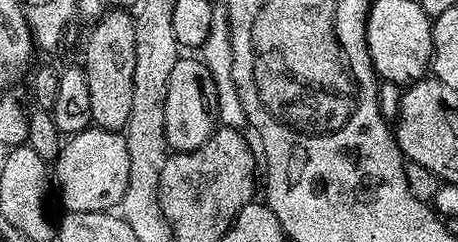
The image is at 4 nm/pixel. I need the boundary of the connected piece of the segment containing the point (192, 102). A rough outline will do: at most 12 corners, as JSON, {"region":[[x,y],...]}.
{"region":[[177,57],[166,84],[168,150],[202,148],[216,88],[199,57]]}

